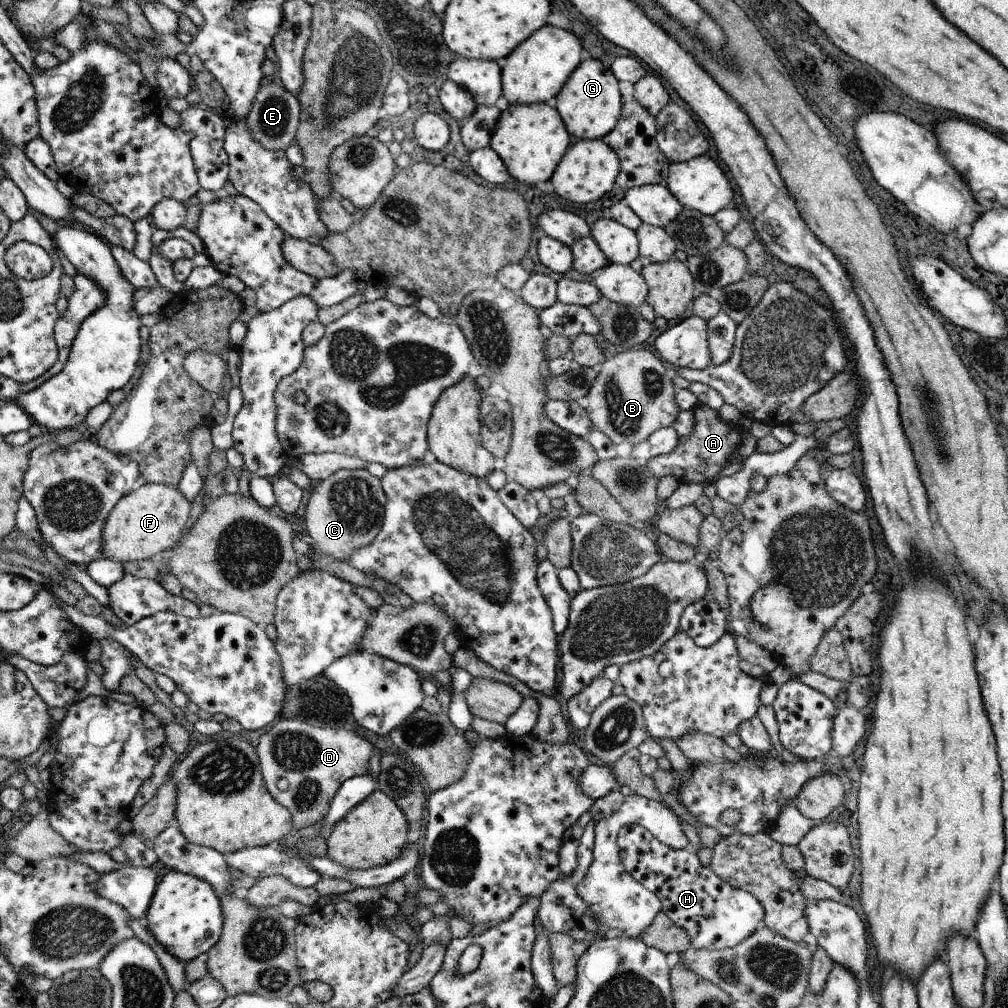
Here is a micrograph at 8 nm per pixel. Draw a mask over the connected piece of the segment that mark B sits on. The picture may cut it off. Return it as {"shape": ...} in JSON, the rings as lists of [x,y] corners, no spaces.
{"shape":[[[639,347],[605,360],[583,403],[594,429],[606,434],[615,445],[626,442],[636,446],[656,430],[674,424],[681,411],[675,400],[676,389],[659,356]]]}

